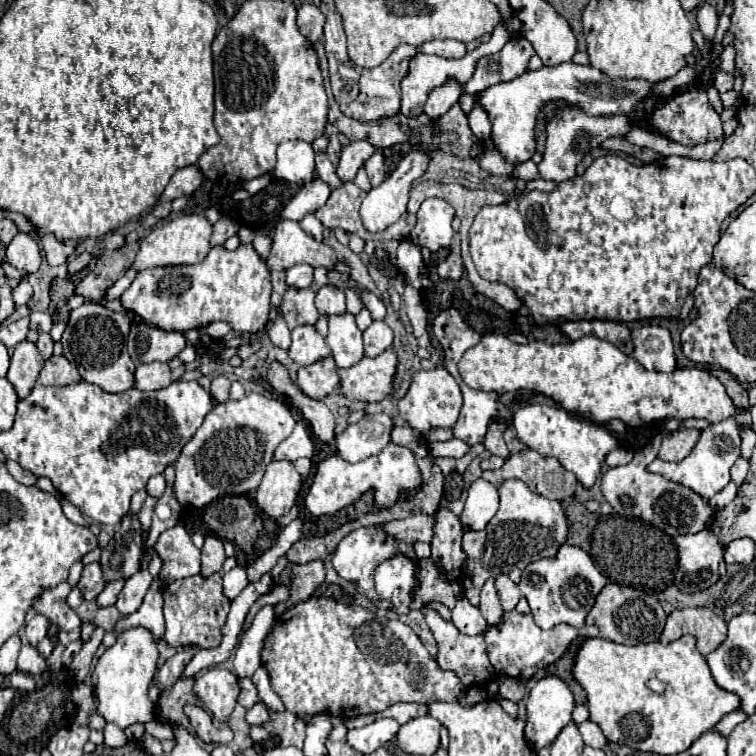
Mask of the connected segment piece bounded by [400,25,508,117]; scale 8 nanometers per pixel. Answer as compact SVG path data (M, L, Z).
M498 25L488 43L478 45L474 51L466 53L462 59L444 59L438 55L424 55L424 53L414 55L410 59L410 65L408 65L408 73L400 83L402 85L402 113L410 115L410 117L418 117L422 113L422 107L426 105L426 97L432 93L432 89L442 85L442 81L446 81L446 77L458 77L458 81L462 81L462 85L466 85L466 81L474 75L474 65L478 63L478 59L492 55L492 53L498 53L506 43L508 43L506 25Z

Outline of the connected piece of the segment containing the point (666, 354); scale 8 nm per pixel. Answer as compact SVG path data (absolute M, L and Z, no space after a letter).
M644 325L632 331L632 357L648 371L674 371L676 355L670 331L660 325Z

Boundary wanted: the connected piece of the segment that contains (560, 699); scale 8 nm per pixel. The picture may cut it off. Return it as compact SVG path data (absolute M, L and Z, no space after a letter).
M548 675L544 679L540 679L532 691L530 691L530 697L528 697L528 719L526 719L526 729L524 729L524 737L528 741L528 745L538 751L546 745L550 745L558 733L568 725L572 723L572 711L576 707L576 701L574 701L574 695L570 691L570 687L556 675Z

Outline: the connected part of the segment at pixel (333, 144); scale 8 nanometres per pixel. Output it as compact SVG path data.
M326 125L326 137L328 137L328 149L326 149L326 153L328 153L328 157L330 157L330 161L336 165L338 163L338 155L340 155L340 149L342 147L346 147L350 141L348 141L348 137L344 135L344 133L340 133L334 125Z

